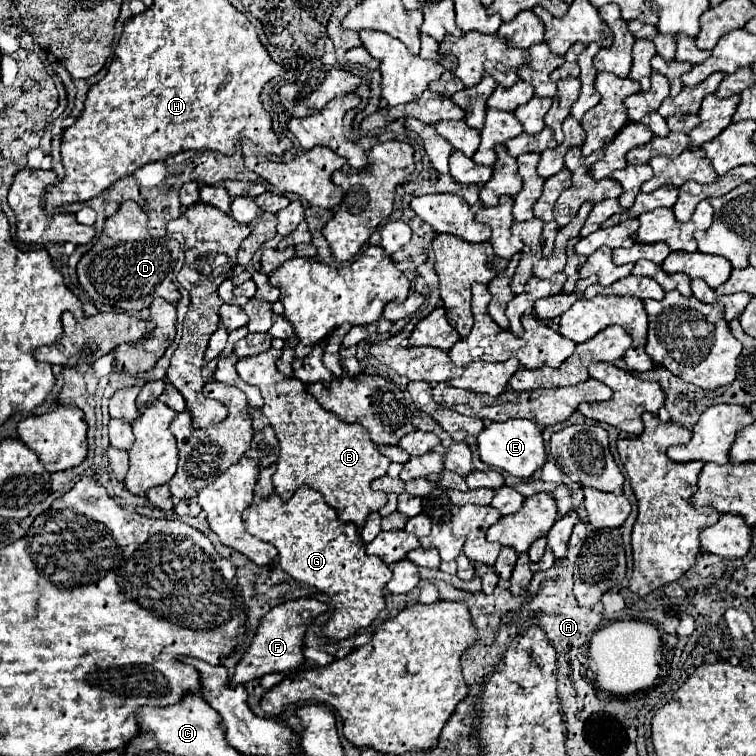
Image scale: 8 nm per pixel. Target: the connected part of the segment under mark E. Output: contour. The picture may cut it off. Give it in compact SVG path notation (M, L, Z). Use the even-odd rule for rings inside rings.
M509 419L505 423L491 423L479 433L479 457L483 463L507 471L515 477L531 477L539 467L543 467L543 437L541 429L529 419Z

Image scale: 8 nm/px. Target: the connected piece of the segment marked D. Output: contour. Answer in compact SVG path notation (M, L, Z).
M135 201L121 203L119 213L105 221L103 233L81 257L77 265L79 283L95 303L133 315L147 309L155 297L163 297L173 305L181 299L173 283L179 243L175 239L153 239L147 221L147 213Z

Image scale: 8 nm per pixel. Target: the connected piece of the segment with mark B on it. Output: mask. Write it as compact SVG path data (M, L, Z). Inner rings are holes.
M271 347L259 355L243 357L235 365L243 381L261 389L265 399L261 411L271 421L281 445L277 471L273 475L275 493L287 501L299 487L307 485L319 491L325 501L337 509L339 519L363 527L365 517L387 503L387 495L383 491L373 491L371 481L383 477L391 461L377 451L377 445L369 439L365 427L341 421L335 413L325 411L299 379L283 377L275 367L279 357L281 351Z

